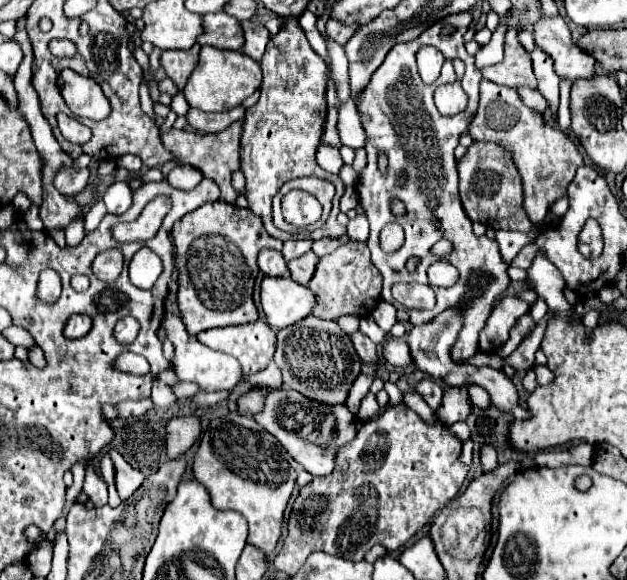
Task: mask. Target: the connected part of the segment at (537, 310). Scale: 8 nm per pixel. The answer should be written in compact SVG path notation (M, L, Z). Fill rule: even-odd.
M538 297L538 301L530 307L530 315L534 317L534 321L536 323L540 323L542 321L542 317L548 313L548 305L546 305L546 301L542 299L542 297Z

